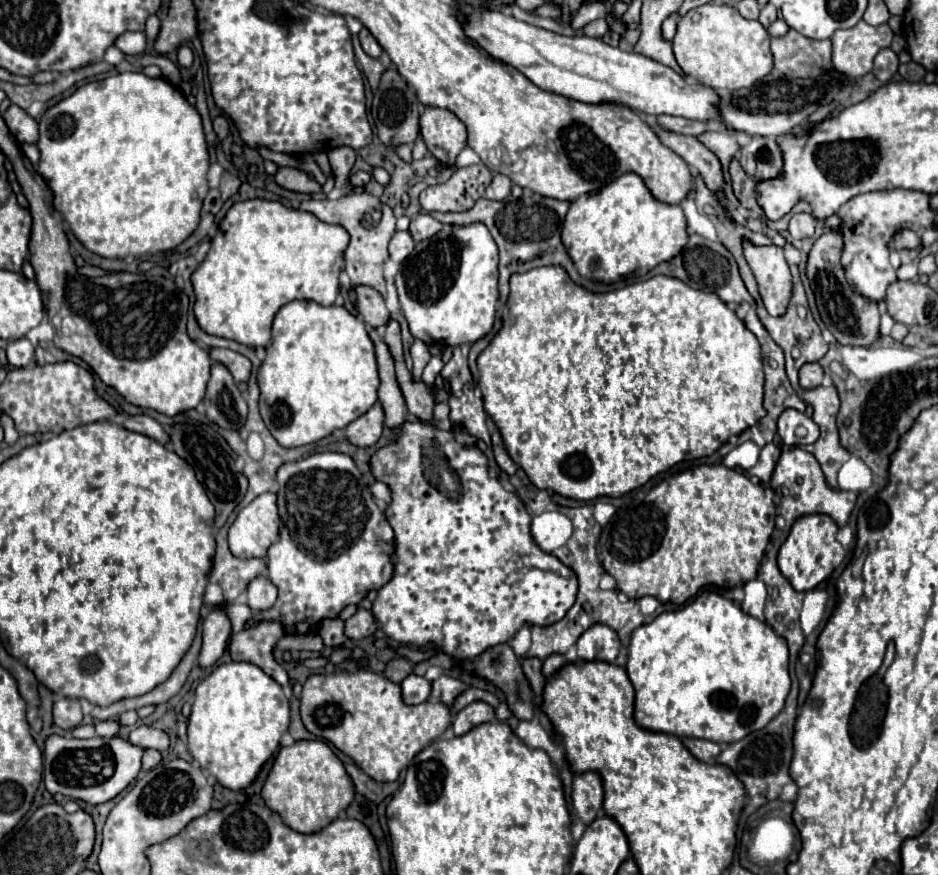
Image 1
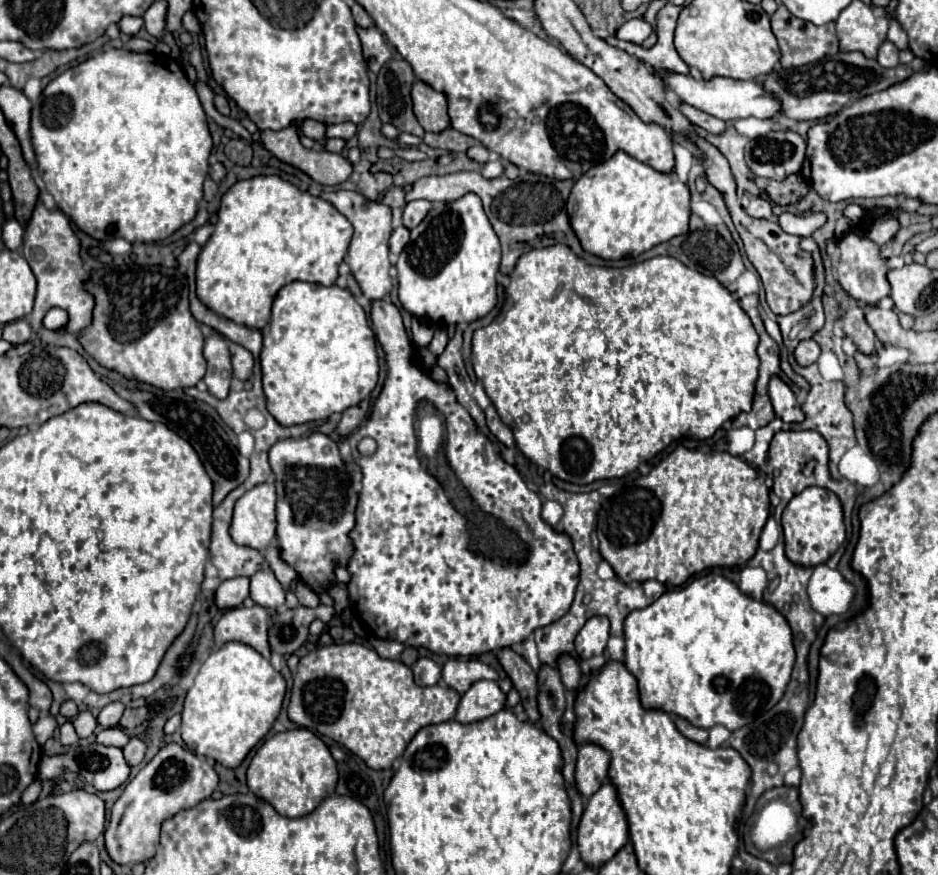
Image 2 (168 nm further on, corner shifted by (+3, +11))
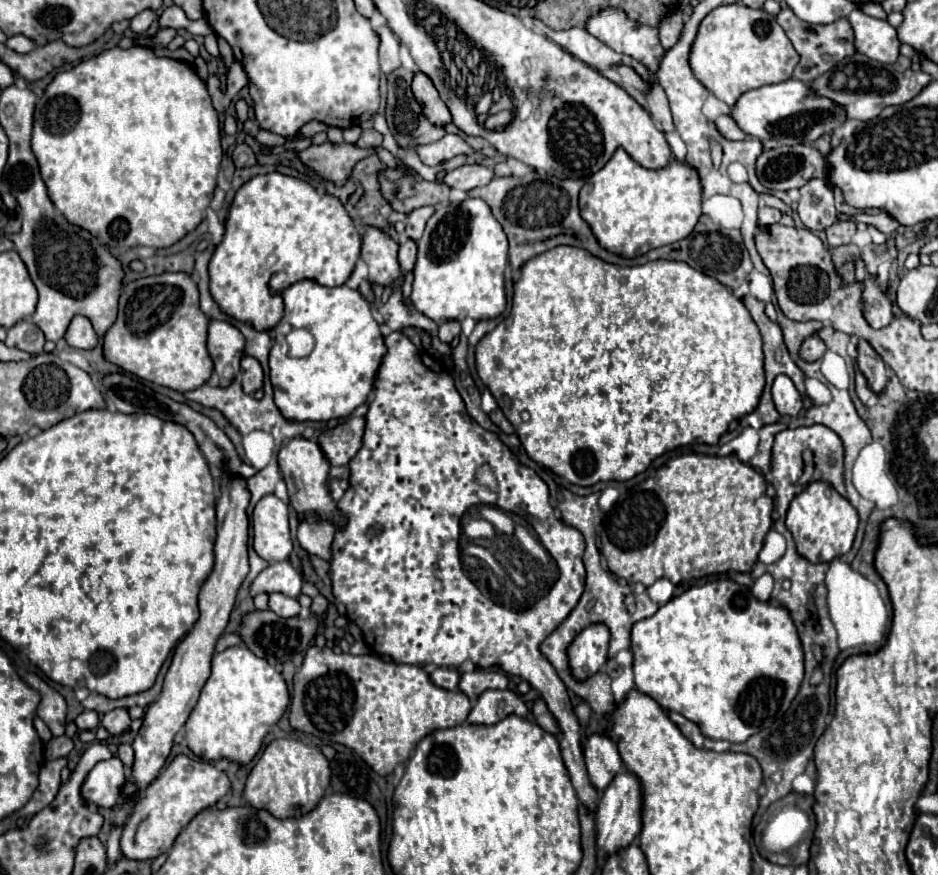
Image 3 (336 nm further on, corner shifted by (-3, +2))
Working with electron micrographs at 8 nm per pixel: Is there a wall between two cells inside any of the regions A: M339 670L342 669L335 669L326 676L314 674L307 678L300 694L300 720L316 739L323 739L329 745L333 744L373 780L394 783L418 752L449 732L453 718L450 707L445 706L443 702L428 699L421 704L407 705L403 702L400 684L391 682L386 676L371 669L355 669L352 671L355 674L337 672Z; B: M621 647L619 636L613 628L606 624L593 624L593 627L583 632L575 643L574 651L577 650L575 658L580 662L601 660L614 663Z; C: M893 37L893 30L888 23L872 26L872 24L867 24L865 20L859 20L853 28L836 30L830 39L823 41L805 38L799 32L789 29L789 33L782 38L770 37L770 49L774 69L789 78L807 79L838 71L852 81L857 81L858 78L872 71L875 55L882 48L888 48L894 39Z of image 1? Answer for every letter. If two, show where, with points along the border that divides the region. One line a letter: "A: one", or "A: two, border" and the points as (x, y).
A: one
B: one
C: two, border (830, 39), (831, 63), (834, 70)

